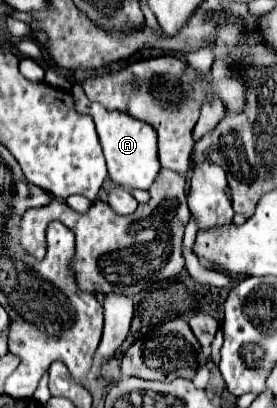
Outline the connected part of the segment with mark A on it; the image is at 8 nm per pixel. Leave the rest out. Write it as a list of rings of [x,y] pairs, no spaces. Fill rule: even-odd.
[[[80,85],[72,87],[72,97],[76,101],[76,111],[82,115],[90,115],[96,123],[96,131],[104,149],[106,157],[106,167],[108,167],[108,177],[112,183],[126,187],[126,189],[148,189],[158,171],[160,171],[160,161],[158,161],[158,143],[156,143],[156,131],[148,125],[142,123],[128,113],[122,111],[106,111],[100,103],[92,103]]]

